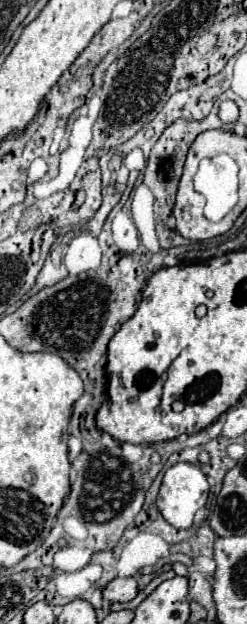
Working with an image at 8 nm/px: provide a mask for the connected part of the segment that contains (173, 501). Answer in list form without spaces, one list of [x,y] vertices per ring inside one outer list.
[[[192,463],[172,465],[162,479],[156,505],[176,529],[190,529],[194,513],[206,505],[210,487],[206,475]]]

